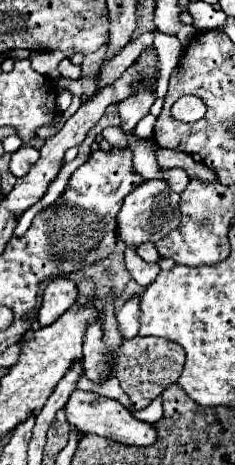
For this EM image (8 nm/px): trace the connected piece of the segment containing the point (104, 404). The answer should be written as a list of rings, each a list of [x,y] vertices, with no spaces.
[[[73,390],[69,396],[69,402],[65,404],[65,416],[71,426],[81,430],[83,434],[97,434],[105,436],[109,440],[121,442],[121,444],[133,444],[133,446],[149,446],[155,440],[155,428],[153,424],[137,420],[123,404],[117,400],[99,396],[95,392],[83,392],[83,390]]]

